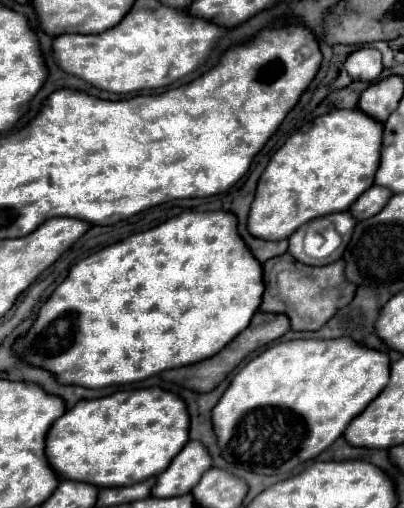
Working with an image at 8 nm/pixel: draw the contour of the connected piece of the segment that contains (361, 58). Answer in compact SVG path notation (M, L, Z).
M358 49L350 53L350 57L344 63L348 75L356 81L374 81L380 77L384 65L382 55L378 49Z

